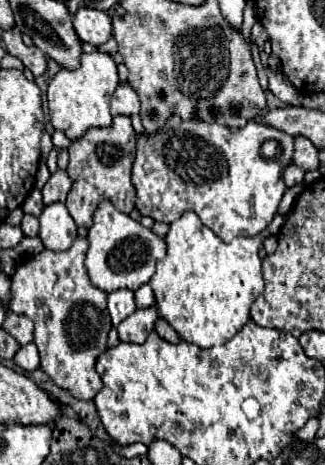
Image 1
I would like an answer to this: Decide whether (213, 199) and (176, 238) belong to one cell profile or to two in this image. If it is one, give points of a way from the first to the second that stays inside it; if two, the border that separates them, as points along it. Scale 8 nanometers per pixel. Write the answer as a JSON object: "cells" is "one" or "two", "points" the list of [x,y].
{"cells":"two","points":[[170,224],[177,221],[183,213],[193,211],[223,241],[231,242],[237,237],[253,237]]}

